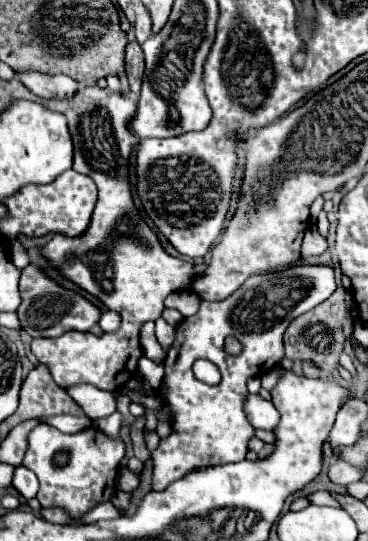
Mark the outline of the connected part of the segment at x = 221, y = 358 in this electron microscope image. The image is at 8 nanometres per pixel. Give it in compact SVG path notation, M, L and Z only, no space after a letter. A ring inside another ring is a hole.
M323 264L289 266L281 272L251 276L239 290L235 290L231 294L231 298L225 298L221 302L201 302L199 312L195 316L185 318L177 324L175 340L169 346L167 358L163 362L165 378L163 378L163 386L161 386L165 390L165 404L173 414L171 434L159 442L155 452L151 452L151 460L153 460L151 488L153 490L165 490L171 482L175 482L175 480L183 478L187 472L195 470L195 466L217 466L217 464L245 460L247 442L253 436L253 426L247 422L247 418L243 414L243 398L247 396L247 378L273 370L285 354L283 332L291 324L291 320L295 320L297 316L301 316L301 314L309 312L311 308L319 306L321 302L325 302L327 296L331 296L335 290L337 290L337 280L335 280L333 266L323 266ZM227 336L235 336L241 342L241 346L243 346L241 354L231 356L223 350L223 340ZM199 358L207 358L219 368L221 382L217 386L209 386L195 378L191 366Z

